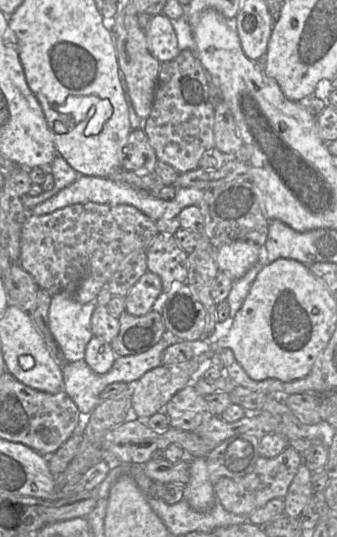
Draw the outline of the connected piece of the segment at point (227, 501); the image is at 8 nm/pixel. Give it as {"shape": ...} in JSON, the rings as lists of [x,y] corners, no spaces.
{"shape":[[[287,446],[275,458],[259,456],[251,473],[240,479],[220,478],[213,484],[216,500],[235,515],[249,516],[254,510],[263,507],[271,499],[284,499],[299,466],[302,464],[301,454],[292,446]]]}

